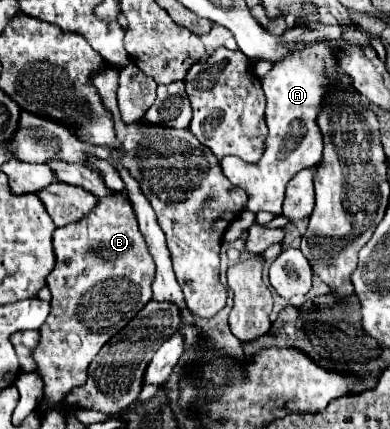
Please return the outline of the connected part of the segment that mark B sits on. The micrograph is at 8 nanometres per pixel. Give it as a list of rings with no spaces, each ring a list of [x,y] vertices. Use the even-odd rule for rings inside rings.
[[[124,197],[100,199],[96,209],[88,217],[56,229],[54,255],[56,265],[46,279],[46,285],[52,293],[52,311],[46,323],[40,327],[40,343],[34,351],[34,361],[38,365],[38,375],[44,381],[46,399],[50,403],[60,403],[74,387],[86,383],[86,369],[94,355],[100,351],[100,347],[122,327],[126,327],[152,299],[150,285],[154,281],[156,265],[138,229],[134,209]]]

